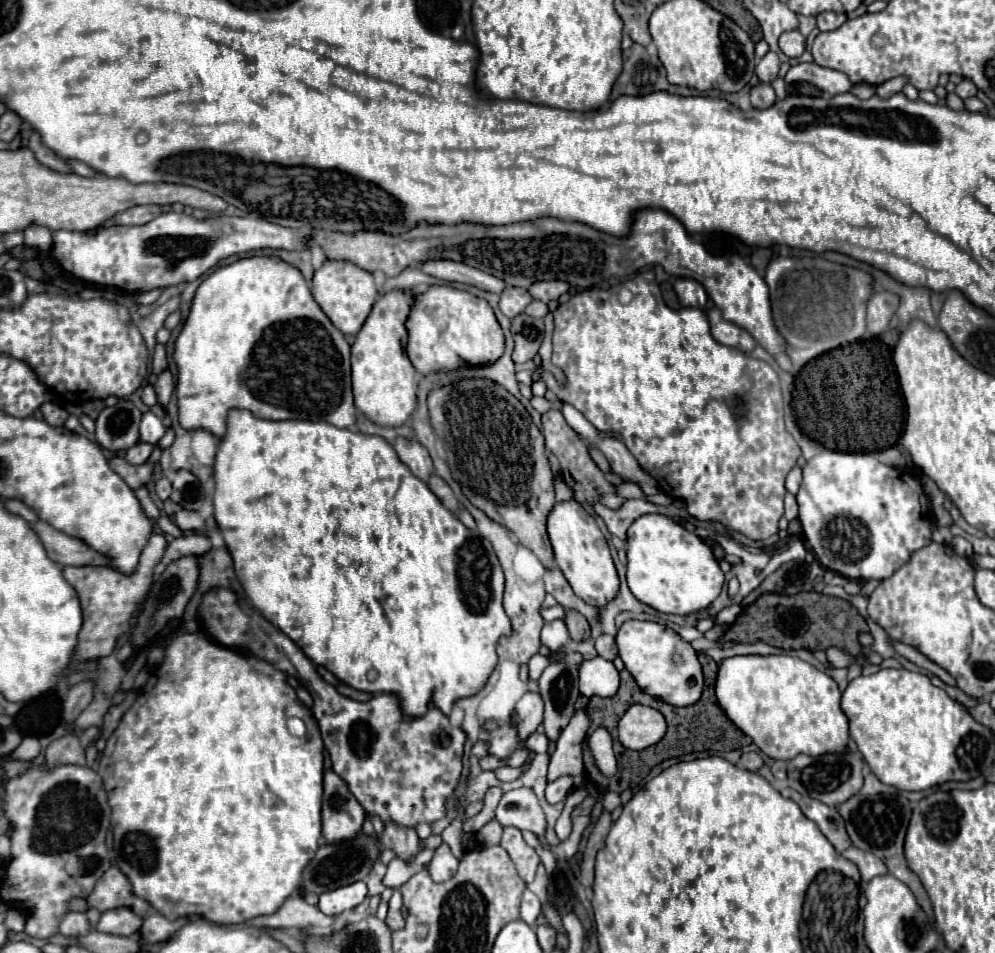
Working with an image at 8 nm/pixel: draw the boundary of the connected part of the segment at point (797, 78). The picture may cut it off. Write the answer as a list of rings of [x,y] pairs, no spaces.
[[[814,62],[792,66],[786,74],[786,84],[792,84],[792,82],[810,82],[810,84],[822,88],[824,92],[828,92],[832,96],[848,92],[854,86],[852,80],[844,72],[824,68],[824,66],[818,66]]]

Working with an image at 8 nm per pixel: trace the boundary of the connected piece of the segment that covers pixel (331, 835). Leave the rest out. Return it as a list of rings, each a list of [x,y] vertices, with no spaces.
[[[324,772],[324,802],[322,802],[322,834],[328,844],[354,838],[362,830],[366,818],[364,808],[350,796],[346,782],[334,772]]]

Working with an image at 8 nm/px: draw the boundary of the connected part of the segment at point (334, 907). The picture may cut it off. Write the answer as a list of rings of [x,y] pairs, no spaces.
[[[354,882],[330,892],[322,892],[320,900],[318,900],[318,908],[322,910],[322,914],[326,916],[336,916],[344,910],[356,908],[364,898],[366,898],[368,890],[364,882]]]

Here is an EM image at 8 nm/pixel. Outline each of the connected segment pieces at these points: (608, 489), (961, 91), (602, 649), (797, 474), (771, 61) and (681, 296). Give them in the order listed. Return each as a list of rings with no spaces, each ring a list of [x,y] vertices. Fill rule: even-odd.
[[[548,410],[548,412],[542,414],[542,434],[546,438],[546,448],[558,458],[558,462],[562,466],[562,478],[564,478],[566,486],[572,490],[576,502],[582,502],[582,504],[588,502],[588,506],[604,504],[604,506],[608,506],[612,510],[620,508],[626,502],[626,498],[622,498],[616,492],[616,486],[610,480],[606,480],[604,472],[590,458],[586,442],[566,424],[566,420],[562,418],[562,414],[558,410]]]
[[[962,80],[958,86],[956,86],[956,94],[960,96],[960,98],[970,98],[970,96],[976,96],[976,92],[978,92],[978,88],[974,86],[974,82],[970,82],[970,80]]]
[[[608,634],[598,636],[598,638],[594,640],[594,648],[596,648],[598,656],[602,656],[604,660],[610,660],[610,662],[612,662],[612,660],[618,656],[616,642],[614,642],[614,638],[612,638],[612,636],[608,636]]]
[[[794,466],[794,468],[790,470],[788,478],[786,478],[786,490],[792,492],[792,494],[796,494],[798,488],[800,488],[800,482],[802,482],[802,472],[800,472],[798,466]]]
[[[768,52],[756,66],[756,74],[758,74],[760,82],[772,82],[778,78],[778,68],[780,68],[780,60],[778,60],[776,52]]]
[[[678,278],[674,282],[674,290],[678,294],[678,300],[682,306],[694,306],[694,308],[702,308],[706,306],[706,290],[698,280],[692,278]]]

